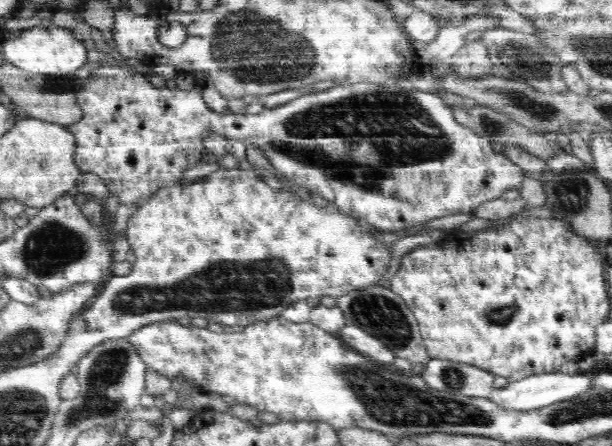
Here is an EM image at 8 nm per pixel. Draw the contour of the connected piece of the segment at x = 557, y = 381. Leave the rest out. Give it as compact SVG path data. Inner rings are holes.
M543 372L543 374L533 374L522 380L511 381L501 388L493 388L490 396L491 401L503 408L515 411L534 411L558 402L563 402L576 396L586 393L592 387L594 374L578 373L563 374L563 372Z

